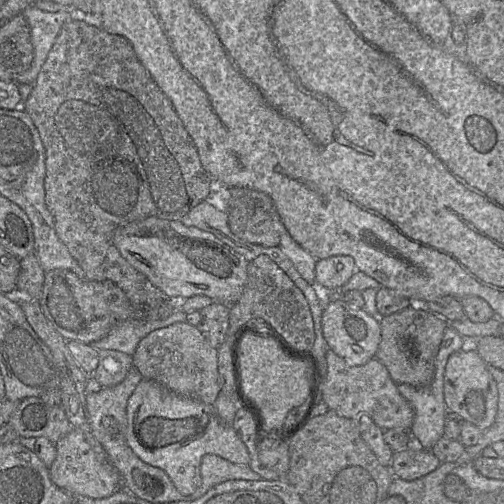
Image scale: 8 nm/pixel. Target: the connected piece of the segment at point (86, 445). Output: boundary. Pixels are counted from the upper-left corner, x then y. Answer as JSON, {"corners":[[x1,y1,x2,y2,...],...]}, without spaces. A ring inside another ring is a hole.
{"corners":[[73,428,57,443,56,458,48,468,53,483,79,498,103,499,121,489,122,479,111,464,102,445,89,432]]}

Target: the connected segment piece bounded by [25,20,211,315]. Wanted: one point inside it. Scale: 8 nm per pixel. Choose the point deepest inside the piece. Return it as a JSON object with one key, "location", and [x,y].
{"location":[116,151]}

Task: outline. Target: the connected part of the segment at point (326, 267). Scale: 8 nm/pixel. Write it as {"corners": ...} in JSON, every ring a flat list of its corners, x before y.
{"corners":[[335,255,317,260,315,280,318,284,333,291,345,284,356,270,350,255]]}

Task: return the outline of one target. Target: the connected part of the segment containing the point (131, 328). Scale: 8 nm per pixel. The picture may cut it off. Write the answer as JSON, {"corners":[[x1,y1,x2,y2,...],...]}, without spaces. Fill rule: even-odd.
{"corners":[[178,310,162,320,144,320,142,318,123,320,116,323,104,338,90,345,98,351,116,350,132,356,139,342,147,334,176,322,186,322,187,314,189,312]]}

